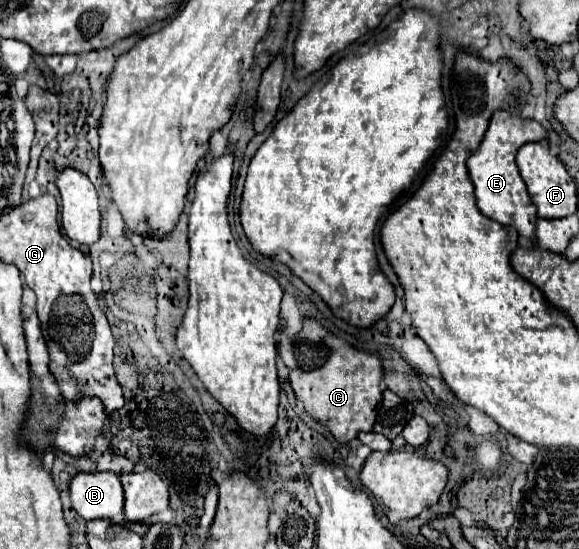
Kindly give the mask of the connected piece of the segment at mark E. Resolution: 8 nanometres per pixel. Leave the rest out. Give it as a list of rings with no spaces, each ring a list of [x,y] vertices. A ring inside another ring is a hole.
[[[495,111],[489,123],[489,129],[483,135],[481,145],[475,149],[475,153],[467,159],[469,173],[473,173],[473,185],[475,185],[475,199],[479,211],[501,223],[515,227],[519,235],[527,239],[535,239],[535,221],[537,221],[537,211],[535,205],[527,193],[527,187],[519,175],[516,164],[517,149],[525,145],[527,141],[541,141],[547,137],[547,131],[543,125],[539,125],[533,119],[521,119],[513,117],[507,111]],[[473,165],[473,171],[471,171]]]

